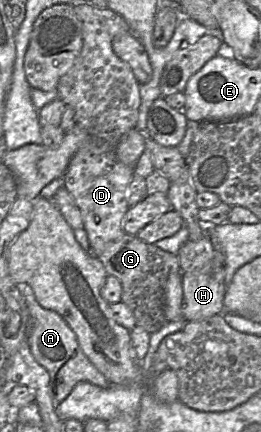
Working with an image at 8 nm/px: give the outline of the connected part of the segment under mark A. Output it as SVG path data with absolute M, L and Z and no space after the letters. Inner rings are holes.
M19 283L17 287L23 295L29 310L28 342L31 353L36 362L48 371L52 397L55 401L58 404L62 402L75 385L81 381L86 381L103 388L108 387L110 383L83 353L76 334L64 318L57 312L42 307L29 284Z

